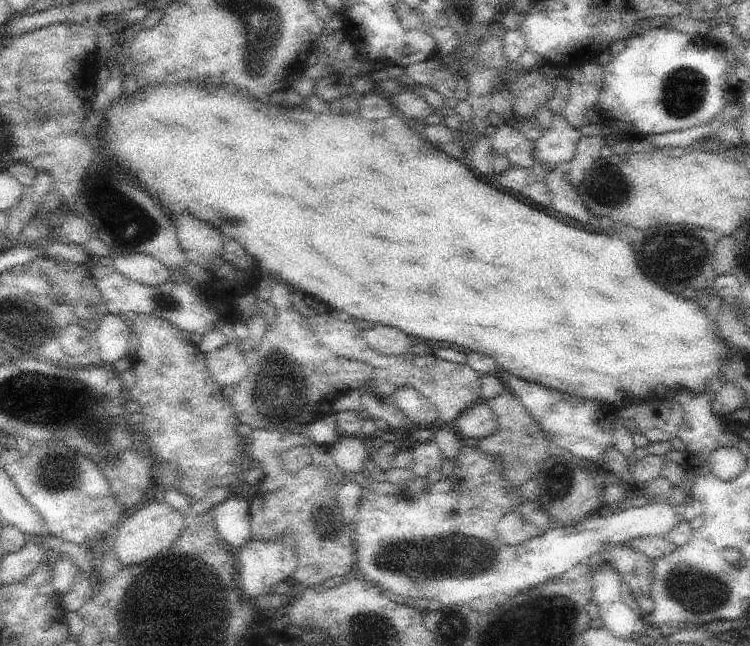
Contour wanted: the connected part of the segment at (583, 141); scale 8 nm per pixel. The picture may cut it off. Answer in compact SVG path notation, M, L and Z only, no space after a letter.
M581 136L573 161L567 166L569 180L576 187L582 184L592 163L601 157L602 148L607 145L604 136Z

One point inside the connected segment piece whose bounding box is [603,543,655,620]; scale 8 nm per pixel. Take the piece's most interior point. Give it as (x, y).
(637, 570)

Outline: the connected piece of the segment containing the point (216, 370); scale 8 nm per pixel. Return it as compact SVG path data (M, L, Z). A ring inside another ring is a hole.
M227 342L222 348L204 355L207 369L222 389L224 386L234 388L248 374L249 366L245 353L235 344Z

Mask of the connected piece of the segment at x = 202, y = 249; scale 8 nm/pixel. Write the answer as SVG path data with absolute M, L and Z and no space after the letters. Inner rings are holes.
M186 212L173 220L188 262L202 265L204 270L208 268L209 261L221 256L224 236L218 229Z

